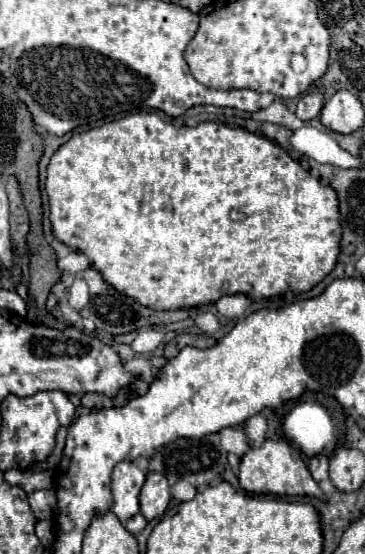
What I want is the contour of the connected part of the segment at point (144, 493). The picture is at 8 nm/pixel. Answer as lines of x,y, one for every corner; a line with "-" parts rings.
148,471
140,491
140,513
150,521
160,517
170,503
170,485
162,473

